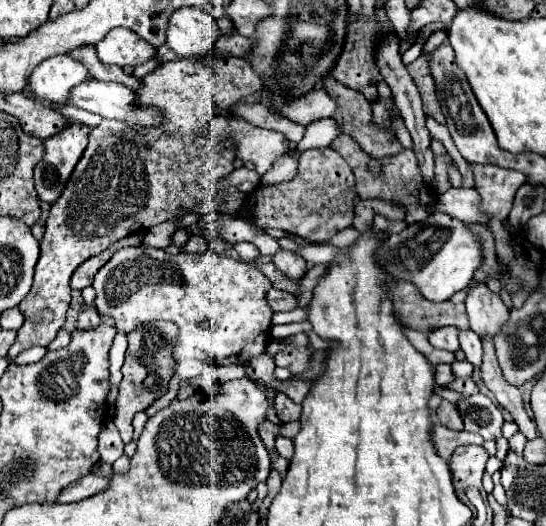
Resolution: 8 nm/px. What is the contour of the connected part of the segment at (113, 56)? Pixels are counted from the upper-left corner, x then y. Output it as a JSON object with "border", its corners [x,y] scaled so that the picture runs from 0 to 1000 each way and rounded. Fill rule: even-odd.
{"border":[[[229,53],[200,57],[174,91],[185,118],[211,125],[255,125],[288,99],[277,84],[266,84],[247,61]]]}

